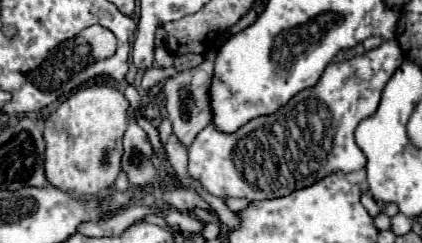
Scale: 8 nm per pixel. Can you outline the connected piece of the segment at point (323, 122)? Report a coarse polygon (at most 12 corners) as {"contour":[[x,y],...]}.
{"contour":[[391,38],[271,116],[189,146],[221,198],[365,168],[353,132],[401,62]]}

